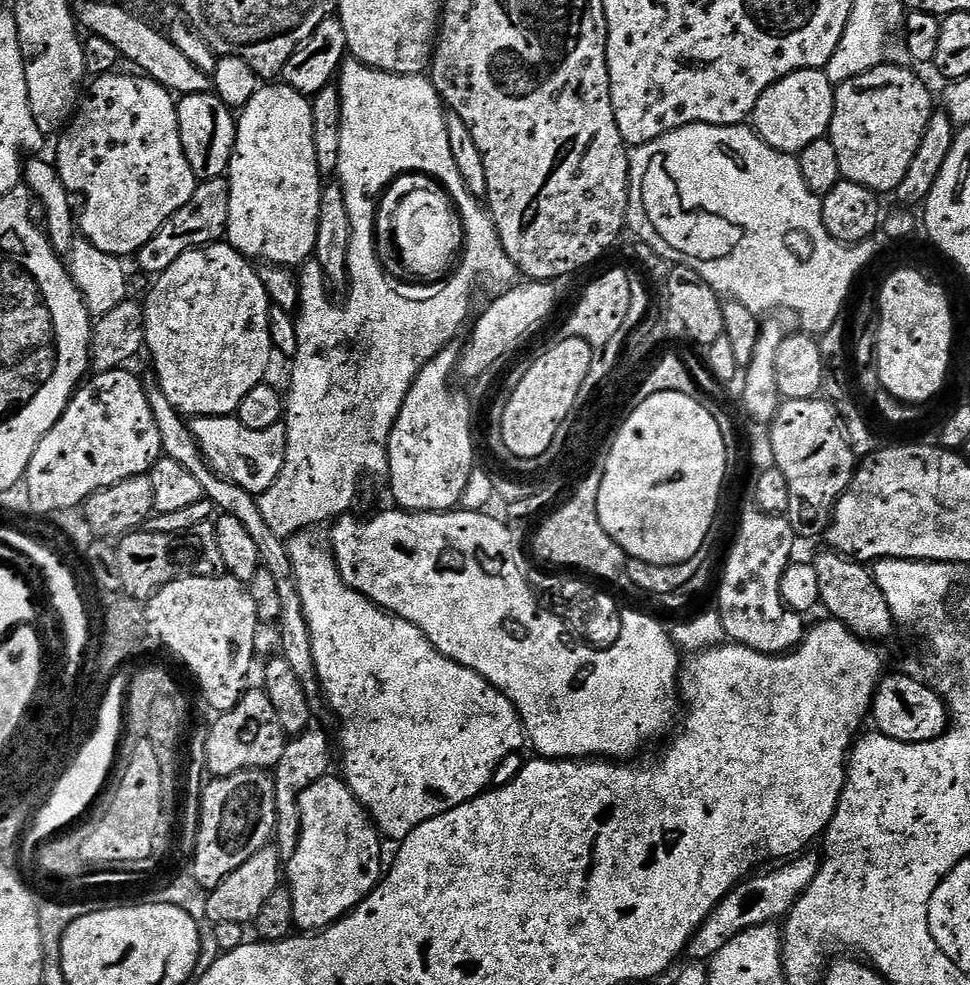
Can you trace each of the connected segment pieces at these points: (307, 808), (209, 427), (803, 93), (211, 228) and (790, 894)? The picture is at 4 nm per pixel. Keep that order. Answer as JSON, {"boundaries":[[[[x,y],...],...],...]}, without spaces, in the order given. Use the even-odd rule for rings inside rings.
{"boundaries":[[[[327,774],[314,782],[299,798],[301,832],[297,850],[286,864],[286,887],[294,902],[294,922],[301,933],[311,934],[336,923],[375,890],[382,879],[380,843],[382,837],[362,805],[339,775]]],[[[198,416],[189,425],[209,466],[248,493],[259,496],[274,484],[285,464],[288,428],[285,423],[267,430],[252,431],[239,422],[229,422],[218,416]],[[232,423],[232,424],[228,424]]],[[[803,68],[786,74],[774,82],[758,98],[756,109],[750,117],[751,127],[774,150],[799,154],[810,142],[828,136],[828,128],[834,118],[836,89],[830,78],[819,68]]],[[[219,176],[213,180],[199,181],[193,187],[190,202],[186,202],[182,210],[175,212],[162,226],[162,230],[158,230],[158,234],[154,234],[154,238],[150,238],[150,242],[140,248],[134,257],[135,263],[140,263],[144,272],[165,272],[170,266],[174,266],[174,262],[178,262],[178,258],[182,258],[182,254],[223,241],[228,230],[229,214],[230,190],[227,179]]],[[[812,850],[805,851],[773,867],[776,869],[766,873],[765,876],[756,874],[741,880],[731,892],[726,894],[726,898],[722,898],[722,902],[718,902],[718,906],[714,906],[706,922],[702,922],[702,926],[692,935],[692,941],[686,949],[687,959],[692,962],[711,961],[712,957],[718,954],[718,950],[722,950],[722,946],[729,944],[738,934],[762,924],[783,921],[818,874],[821,857],[817,853],[815,856],[814,853],[815,851]]]]}

